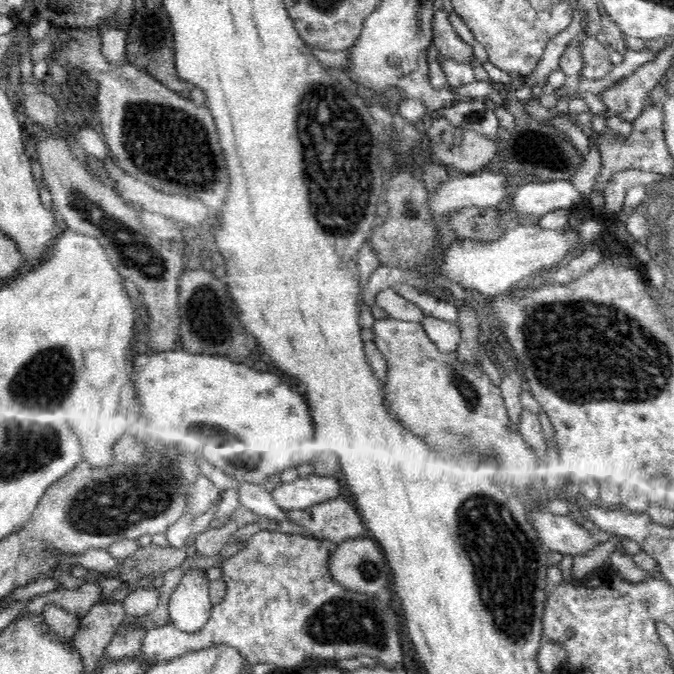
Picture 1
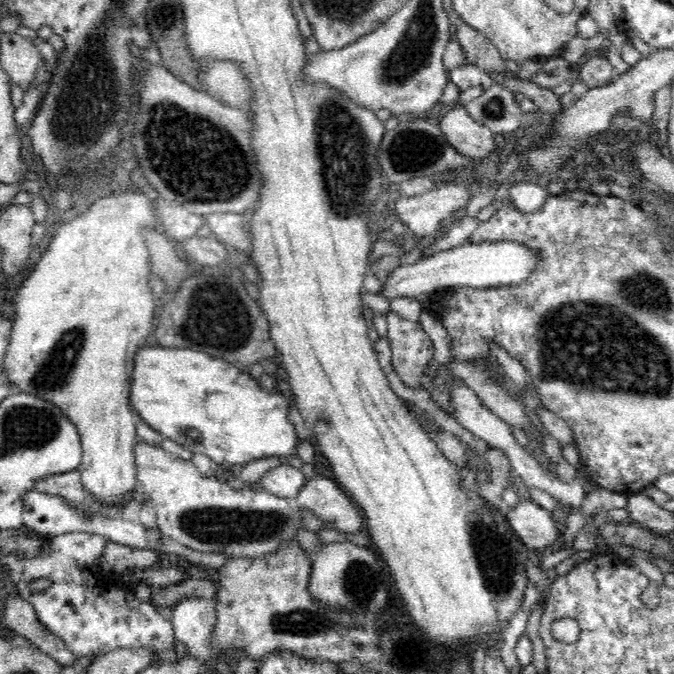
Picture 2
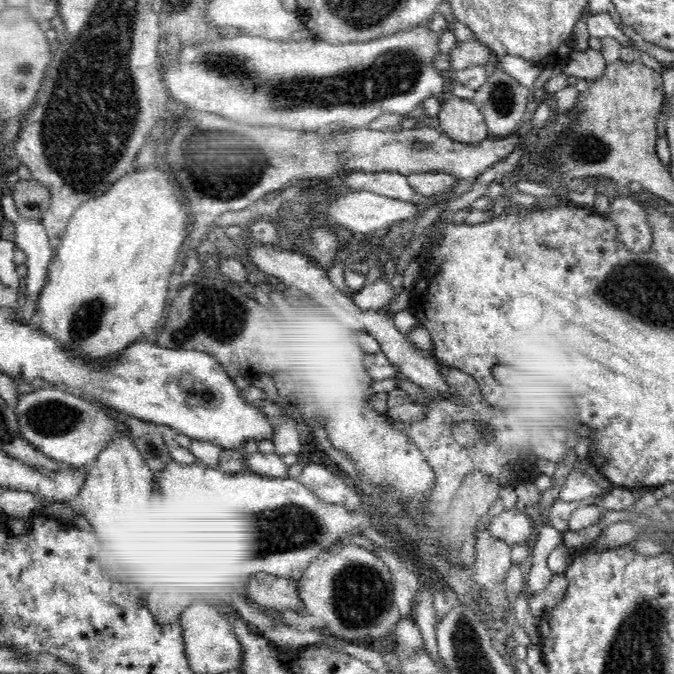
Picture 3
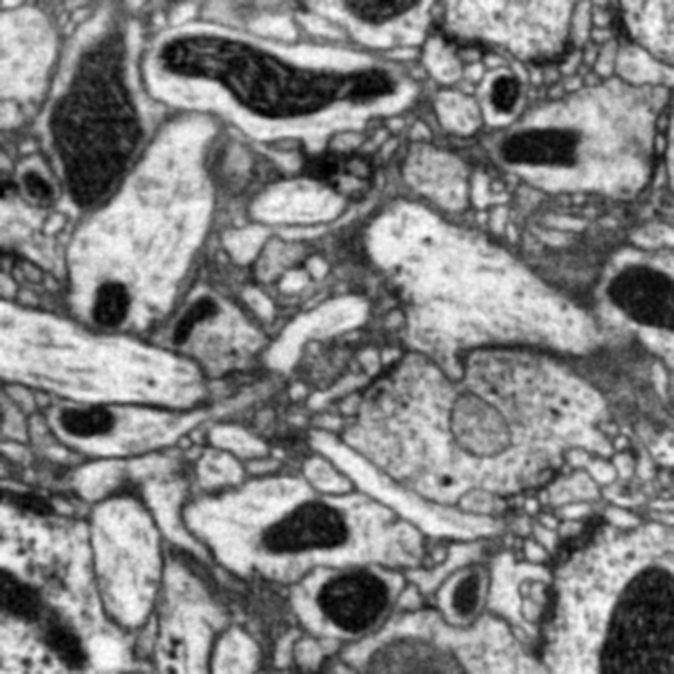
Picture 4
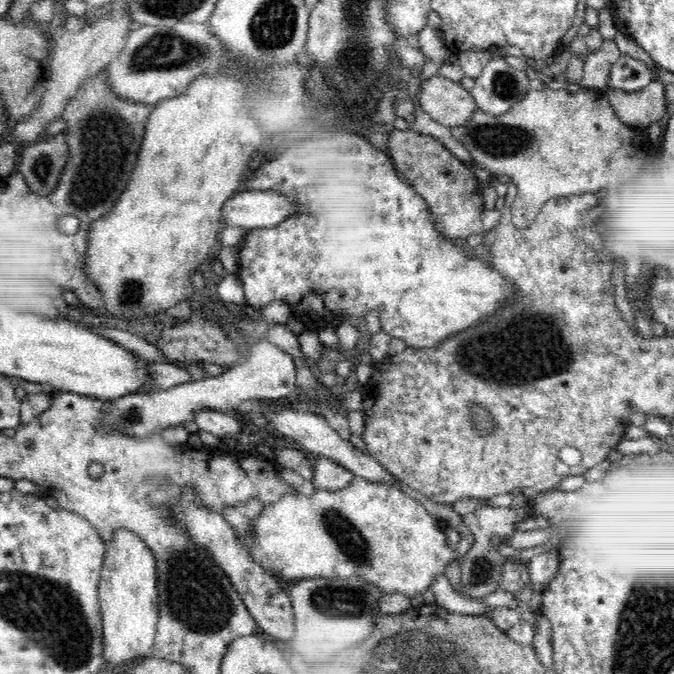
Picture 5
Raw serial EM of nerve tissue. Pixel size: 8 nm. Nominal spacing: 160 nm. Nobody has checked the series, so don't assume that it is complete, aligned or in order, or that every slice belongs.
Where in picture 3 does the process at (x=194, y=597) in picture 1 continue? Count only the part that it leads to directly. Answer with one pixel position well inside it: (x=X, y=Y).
(x=211, y=644)

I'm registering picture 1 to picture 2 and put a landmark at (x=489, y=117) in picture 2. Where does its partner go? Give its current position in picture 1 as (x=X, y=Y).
(x=483, y=116)

